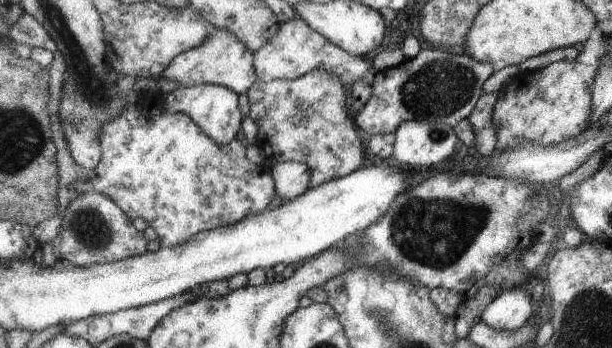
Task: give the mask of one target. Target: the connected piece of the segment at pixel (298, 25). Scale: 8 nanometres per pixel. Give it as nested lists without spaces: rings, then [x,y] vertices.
[[[303,18],[285,22],[272,39],[260,50],[254,51],[254,66],[259,79],[264,82],[273,80],[294,80],[317,68],[325,68],[340,75],[342,82],[350,87],[357,79],[362,79],[372,87],[378,71],[371,67],[371,61],[354,56],[323,34],[313,29]]]

